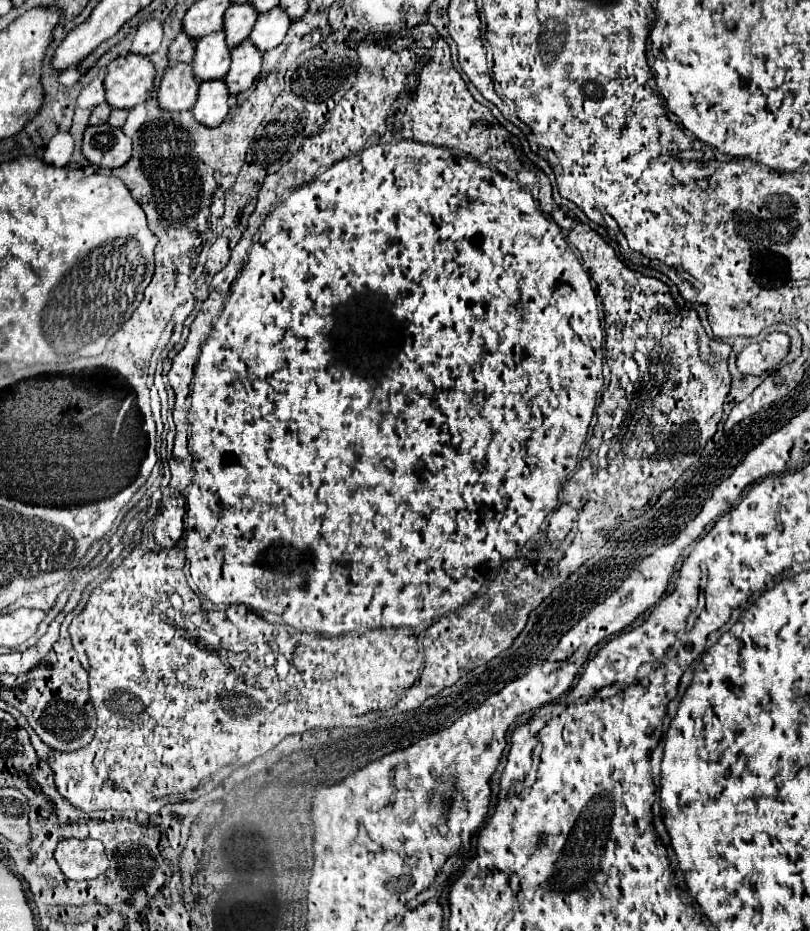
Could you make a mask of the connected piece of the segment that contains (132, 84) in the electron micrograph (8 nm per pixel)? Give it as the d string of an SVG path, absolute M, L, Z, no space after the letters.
M119 56L107 66L105 96L113 108L131 110L143 104L155 88L155 66L147 56Z

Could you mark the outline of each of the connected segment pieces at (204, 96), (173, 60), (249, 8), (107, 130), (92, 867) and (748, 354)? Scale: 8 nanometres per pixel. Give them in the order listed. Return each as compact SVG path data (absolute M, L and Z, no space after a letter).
M205 80L199 86L193 116L207 128L217 128L229 112L229 90L225 80Z
M181 32L173 44L169 46L169 64L179 64L179 62L191 62L195 54L195 40L189 38L189 34Z
M251 2L245 4L231 4L229 10L225 12L225 34L229 48L239 46L243 40L249 38L255 22L257 22L259 12Z
M109 124L89 126L83 138L85 158L101 168L119 168L129 162L133 152L133 142L123 134L121 128Z
M63 840L55 850L55 860L69 880L91 880L109 868L99 840Z
M771 332L765 340L755 342L737 356L737 368L741 374L757 374L777 366L789 352L789 336L781 332Z

